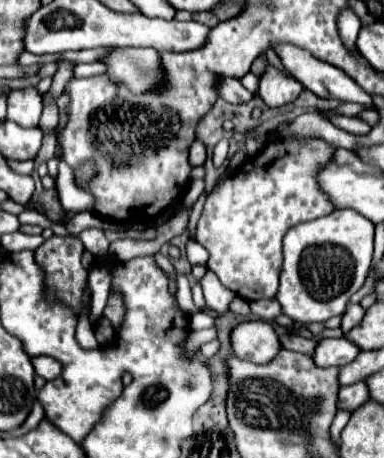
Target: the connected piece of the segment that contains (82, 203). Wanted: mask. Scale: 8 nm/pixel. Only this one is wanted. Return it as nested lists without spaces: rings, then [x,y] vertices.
[[[60,149],[56,151],[56,157],[60,159],[60,167],[58,167],[58,179],[56,179],[56,189],[60,195],[60,203],[66,211],[72,213],[82,213],[82,211],[96,211],[96,197],[80,187],[74,185],[74,175],[72,175],[72,167],[68,167],[62,157],[60,157]]]

